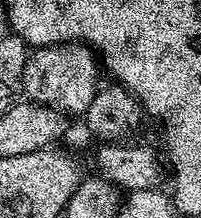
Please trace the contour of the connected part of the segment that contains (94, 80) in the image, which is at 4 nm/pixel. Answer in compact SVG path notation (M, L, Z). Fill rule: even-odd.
M63 42L61 46L40 46L27 57L22 77L22 94L40 106L51 106L67 116L85 115L88 104L97 96L100 59L91 47L81 42Z

